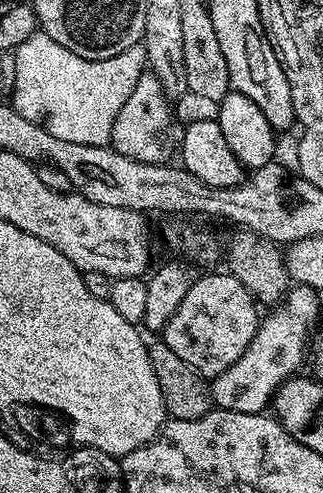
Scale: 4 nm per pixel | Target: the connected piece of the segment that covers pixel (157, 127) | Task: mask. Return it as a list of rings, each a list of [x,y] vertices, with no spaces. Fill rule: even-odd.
[[[144,73],[137,81],[133,93],[129,93],[125,105],[121,105],[121,113],[117,113],[117,117],[113,121],[110,146],[114,147],[117,153],[121,153],[133,161],[141,161],[142,163],[167,163],[170,160],[171,151],[173,155],[173,143],[171,147],[170,106],[172,107],[172,104],[161,89],[161,81],[158,77],[150,73]]]

